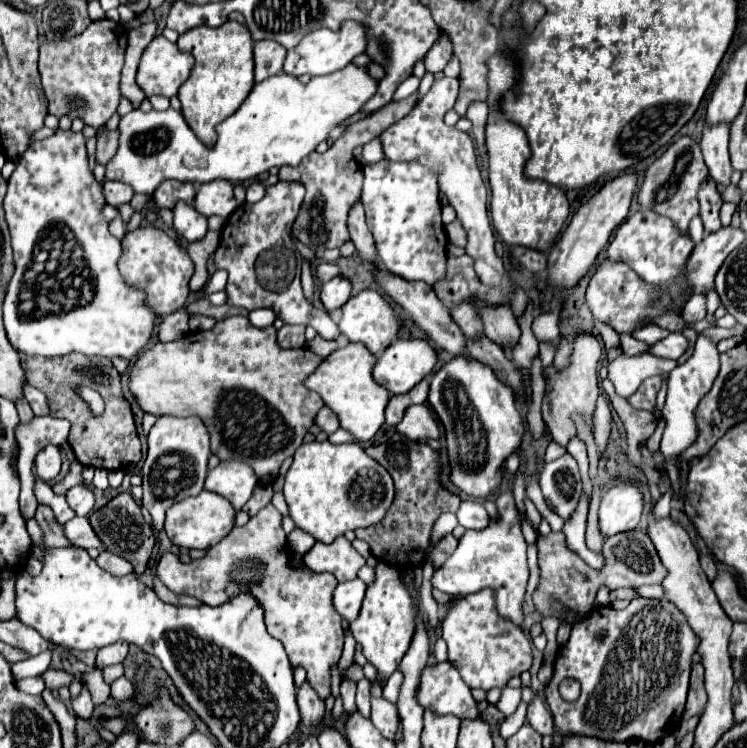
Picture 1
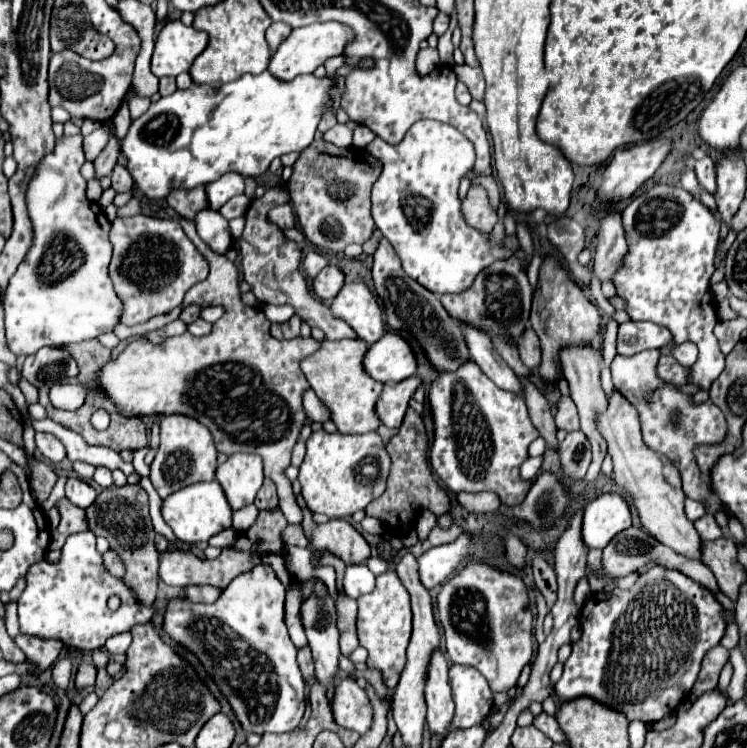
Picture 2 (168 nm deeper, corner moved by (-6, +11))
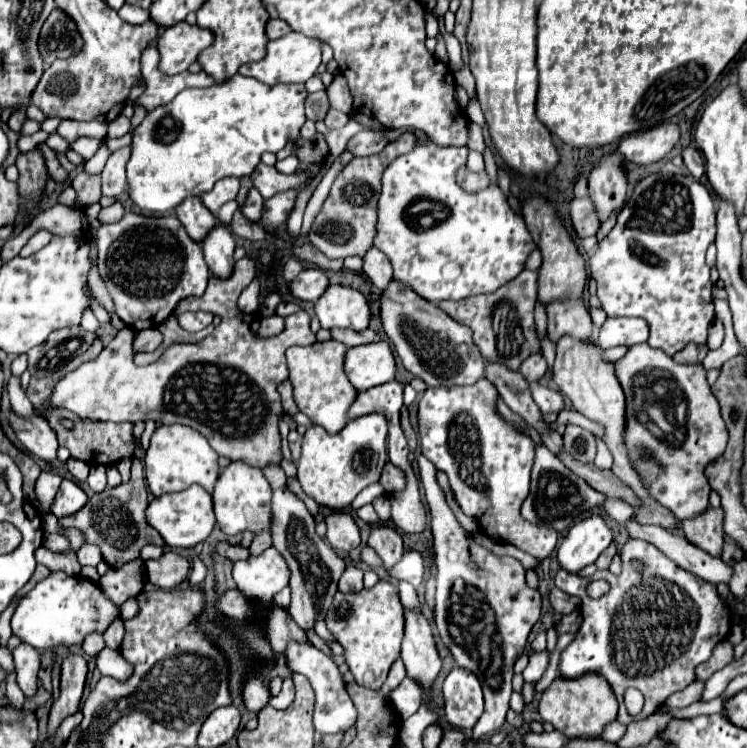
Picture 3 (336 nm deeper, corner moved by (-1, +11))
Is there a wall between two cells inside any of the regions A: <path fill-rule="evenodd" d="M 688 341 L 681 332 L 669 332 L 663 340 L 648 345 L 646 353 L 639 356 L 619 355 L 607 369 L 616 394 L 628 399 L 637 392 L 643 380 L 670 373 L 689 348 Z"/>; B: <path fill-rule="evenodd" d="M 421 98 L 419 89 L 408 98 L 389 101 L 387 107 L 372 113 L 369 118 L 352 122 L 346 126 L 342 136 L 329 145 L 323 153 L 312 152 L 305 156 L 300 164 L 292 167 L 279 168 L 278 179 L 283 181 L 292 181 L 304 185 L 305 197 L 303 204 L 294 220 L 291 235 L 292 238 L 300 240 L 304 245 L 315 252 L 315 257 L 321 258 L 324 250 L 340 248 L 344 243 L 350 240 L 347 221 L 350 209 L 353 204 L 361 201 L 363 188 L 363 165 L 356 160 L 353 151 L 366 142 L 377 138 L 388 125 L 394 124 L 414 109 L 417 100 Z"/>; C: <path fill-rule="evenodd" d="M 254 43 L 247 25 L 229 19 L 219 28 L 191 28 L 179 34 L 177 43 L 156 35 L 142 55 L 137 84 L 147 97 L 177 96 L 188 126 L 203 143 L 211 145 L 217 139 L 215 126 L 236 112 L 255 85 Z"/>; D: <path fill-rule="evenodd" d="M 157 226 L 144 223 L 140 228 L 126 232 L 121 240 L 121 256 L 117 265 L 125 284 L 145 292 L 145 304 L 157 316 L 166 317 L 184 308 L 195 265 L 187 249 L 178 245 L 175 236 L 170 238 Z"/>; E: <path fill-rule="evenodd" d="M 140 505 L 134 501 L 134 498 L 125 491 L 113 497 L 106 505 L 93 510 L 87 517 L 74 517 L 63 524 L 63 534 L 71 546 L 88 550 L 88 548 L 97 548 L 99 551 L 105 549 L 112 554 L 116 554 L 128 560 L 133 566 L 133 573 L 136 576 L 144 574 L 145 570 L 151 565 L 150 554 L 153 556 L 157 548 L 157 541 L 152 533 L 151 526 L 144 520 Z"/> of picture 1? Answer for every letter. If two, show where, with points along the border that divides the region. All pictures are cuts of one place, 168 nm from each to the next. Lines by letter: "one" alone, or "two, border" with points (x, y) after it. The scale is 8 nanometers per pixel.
A: two, border (646, 353), (658, 358), (676, 361)
B: one
C: two, border (177, 43), (181, 50), (186, 50), (194, 59), (189, 74), (177, 90), (177, 95)
D: one
E: two, border (87, 516), (93, 532), (104, 549)

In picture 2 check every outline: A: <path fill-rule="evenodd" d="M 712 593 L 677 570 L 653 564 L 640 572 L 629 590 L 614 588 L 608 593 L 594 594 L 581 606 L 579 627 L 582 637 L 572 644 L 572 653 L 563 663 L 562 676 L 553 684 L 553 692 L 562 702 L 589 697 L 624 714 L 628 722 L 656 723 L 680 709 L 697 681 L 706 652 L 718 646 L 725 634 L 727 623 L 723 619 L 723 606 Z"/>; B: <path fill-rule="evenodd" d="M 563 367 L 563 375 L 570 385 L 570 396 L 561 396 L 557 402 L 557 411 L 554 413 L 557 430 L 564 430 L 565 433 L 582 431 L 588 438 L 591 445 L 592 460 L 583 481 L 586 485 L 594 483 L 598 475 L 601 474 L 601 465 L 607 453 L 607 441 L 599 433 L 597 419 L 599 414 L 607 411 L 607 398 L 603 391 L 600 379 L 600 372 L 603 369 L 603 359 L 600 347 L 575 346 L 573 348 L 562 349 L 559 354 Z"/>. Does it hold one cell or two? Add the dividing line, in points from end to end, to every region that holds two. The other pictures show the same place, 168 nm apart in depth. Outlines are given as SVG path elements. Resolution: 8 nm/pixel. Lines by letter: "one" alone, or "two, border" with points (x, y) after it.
A: one
B: two, border (569, 397), (577, 410), (579, 430)

